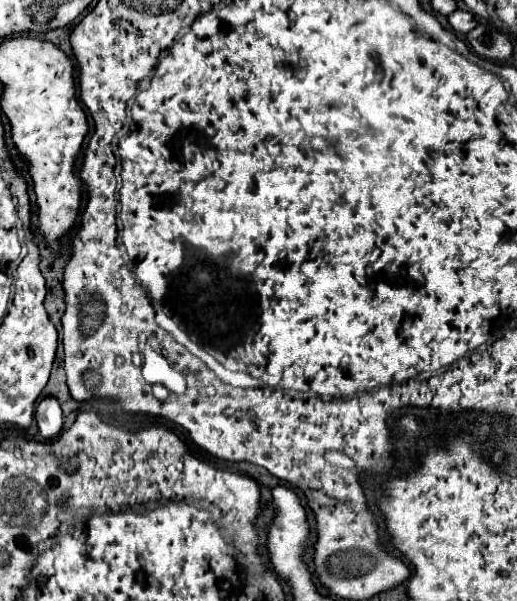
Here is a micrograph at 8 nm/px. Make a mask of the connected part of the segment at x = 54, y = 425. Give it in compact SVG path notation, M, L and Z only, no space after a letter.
M44 398L36 408L36 422L42 438L54 438L62 430L62 408L56 398Z

